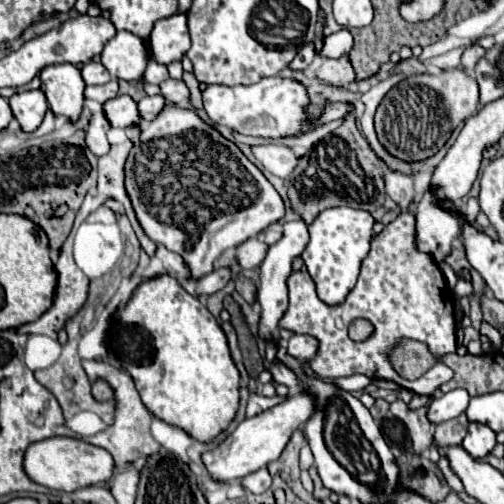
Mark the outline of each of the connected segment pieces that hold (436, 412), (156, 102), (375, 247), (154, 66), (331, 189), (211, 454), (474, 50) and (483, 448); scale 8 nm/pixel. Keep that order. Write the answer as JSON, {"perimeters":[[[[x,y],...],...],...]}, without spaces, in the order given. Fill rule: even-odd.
{"perimeters":[[[[456,388],[452,392],[442,394],[440,398],[434,398],[428,406],[428,420],[432,424],[440,424],[446,420],[452,420],[456,416],[460,416],[462,412],[466,412],[468,408],[468,392],[462,388]]],[[[144,96],[140,102],[138,102],[138,110],[140,110],[140,116],[144,120],[154,120],[158,116],[158,112],[162,112],[162,108],[166,106],[166,98],[164,96]]],[[[400,214],[394,222],[384,226],[378,236],[374,236],[372,248],[362,262],[358,284],[348,294],[344,304],[328,306],[320,302],[314,282],[306,270],[292,272],[286,284],[290,306],[280,320],[280,328],[298,334],[310,334],[318,340],[318,352],[308,362],[316,376],[341,378],[364,374],[372,380],[392,380],[402,388],[426,396],[432,396],[444,382],[452,378],[452,370],[442,362],[442,356],[456,352],[454,296],[436,260],[414,248],[414,214]],[[356,318],[364,318],[376,328],[376,332],[366,342],[354,342],[348,336],[348,326]],[[402,338],[424,342],[436,358],[436,364],[414,382],[398,376],[386,358],[388,350]]],[[[150,60],[146,72],[144,72],[144,80],[150,84],[160,84],[168,78],[168,70],[164,64],[158,64],[156,60]]],[[[352,110],[344,116],[342,126],[338,126],[332,134],[324,136],[320,142],[312,144],[310,152],[300,158],[298,168],[284,182],[288,186],[292,208],[304,218],[306,224],[310,224],[318,216],[318,212],[332,206],[350,206],[374,212],[384,204],[386,198],[382,162],[368,146],[366,138],[358,132]],[[322,150],[328,152],[322,156]]],[[[298,392],[274,408],[264,410],[254,418],[242,420],[238,428],[232,434],[228,434],[216,448],[202,454],[202,462],[210,478],[216,482],[230,482],[264,468],[268,462],[276,460],[282,454],[292,432],[304,426],[304,422],[312,416],[312,410],[314,410],[314,398],[308,392]]],[[[470,46],[470,48],[466,48],[464,54],[462,54],[462,66],[464,66],[464,68],[474,68],[476,62],[478,62],[484,54],[486,54],[486,50],[484,50],[482,46]]],[[[472,422],[468,426],[468,434],[466,434],[462,446],[466,448],[466,452],[472,458],[484,458],[496,446],[496,434],[486,424]]]]}

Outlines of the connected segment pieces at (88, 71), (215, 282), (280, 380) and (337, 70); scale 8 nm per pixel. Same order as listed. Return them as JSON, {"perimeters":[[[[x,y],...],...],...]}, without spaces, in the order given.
{"perimeters":[[[[92,60],[82,66],[82,78],[86,84],[106,84],[110,80],[110,74],[100,62]]],[[[214,268],[210,274],[202,276],[198,282],[196,282],[196,294],[214,294],[218,290],[222,290],[226,286],[226,282],[232,278],[232,270],[230,268]]],[[[274,364],[274,366],[270,366],[270,374],[272,374],[272,380],[276,382],[276,384],[284,384],[284,386],[288,386],[288,388],[294,388],[298,382],[296,382],[296,376],[286,368],[286,366],[282,366],[282,364]]],[[[348,54],[342,58],[320,58],[320,64],[316,68],[316,76],[336,88],[350,88],[354,86],[354,68],[350,64]]]]}

